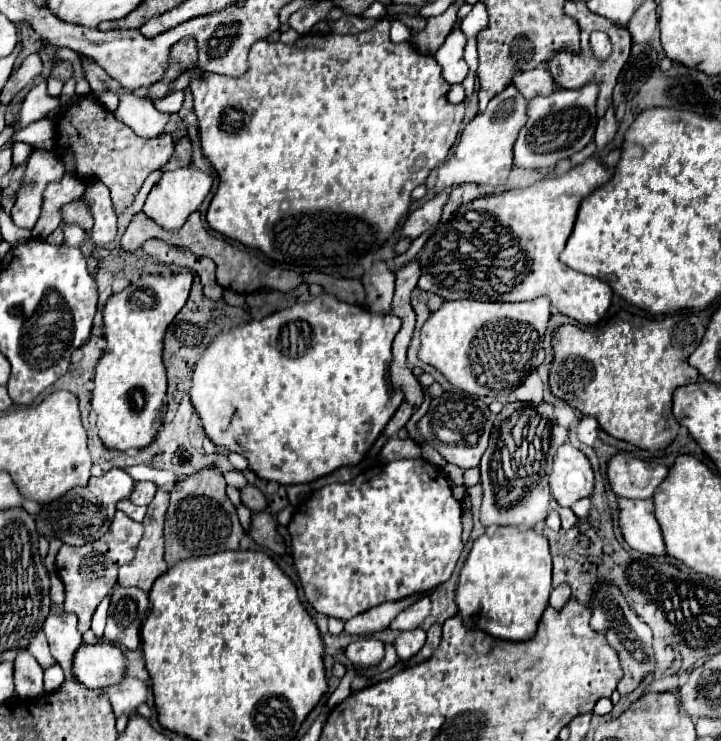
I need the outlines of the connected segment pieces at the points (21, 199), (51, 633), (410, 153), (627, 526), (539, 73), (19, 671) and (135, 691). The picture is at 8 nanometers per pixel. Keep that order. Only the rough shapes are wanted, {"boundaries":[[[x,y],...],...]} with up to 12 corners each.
{"boundaries":[[[34,150],[12,208],[12,222],[32,230],[44,190],[64,176],[64,162]],[[48,614],[44,634],[66,680],[72,672],[82,634],[76,616]],[[260,40],[190,82],[210,228],[374,254],[448,158],[434,56]],[[618,498],[626,544],[664,556],[654,502]],[[546,66],[516,74],[512,84],[528,98],[560,86]],[[22,650],[14,660],[18,696],[44,696],[42,670]],[[132,676],[110,686],[106,698],[116,718],[134,716],[148,686]]]}

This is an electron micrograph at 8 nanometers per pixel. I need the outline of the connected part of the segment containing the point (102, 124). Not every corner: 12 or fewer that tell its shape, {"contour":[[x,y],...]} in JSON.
{"contour":[[96,96],[56,116],[76,176],[110,188],[116,214],[176,148],[136,136]]}

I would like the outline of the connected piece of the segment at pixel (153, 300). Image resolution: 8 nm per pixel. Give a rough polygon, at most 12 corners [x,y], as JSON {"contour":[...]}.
{"contour":[[192,272],[108,298],[92,408],[106,448],[144,448],[166,404],[162,338]]}

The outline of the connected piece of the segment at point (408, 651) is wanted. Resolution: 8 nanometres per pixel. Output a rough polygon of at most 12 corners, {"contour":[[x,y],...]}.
{"contour":[[422,628],[400,632],[394,648],[408,660],[424,646]]}

